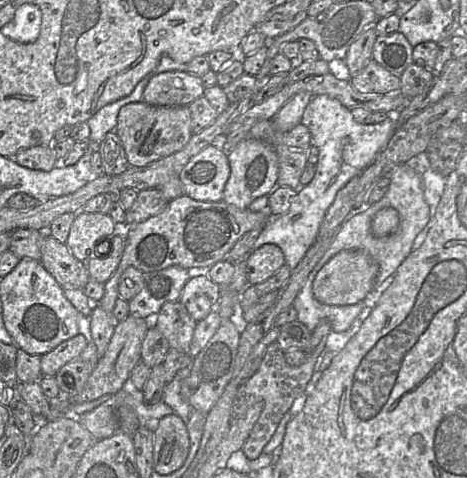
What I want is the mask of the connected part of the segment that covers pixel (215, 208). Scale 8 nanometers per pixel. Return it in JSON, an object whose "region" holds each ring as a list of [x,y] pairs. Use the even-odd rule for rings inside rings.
{"region":[[[183,194],[171,201],[162,211],[145,221],[123,227],[125,247],[121,261],[111,278],[105,282],[100,306],[112,317],[119,297],[119,282],[123,271],[135,267],[142,273],[159,271],[170,266],[184,269],[209,269],[222,261],[235,243],[248,231],[264,227],[271,215],[265,211],[238,209],[224,201],[197,201]]]}

